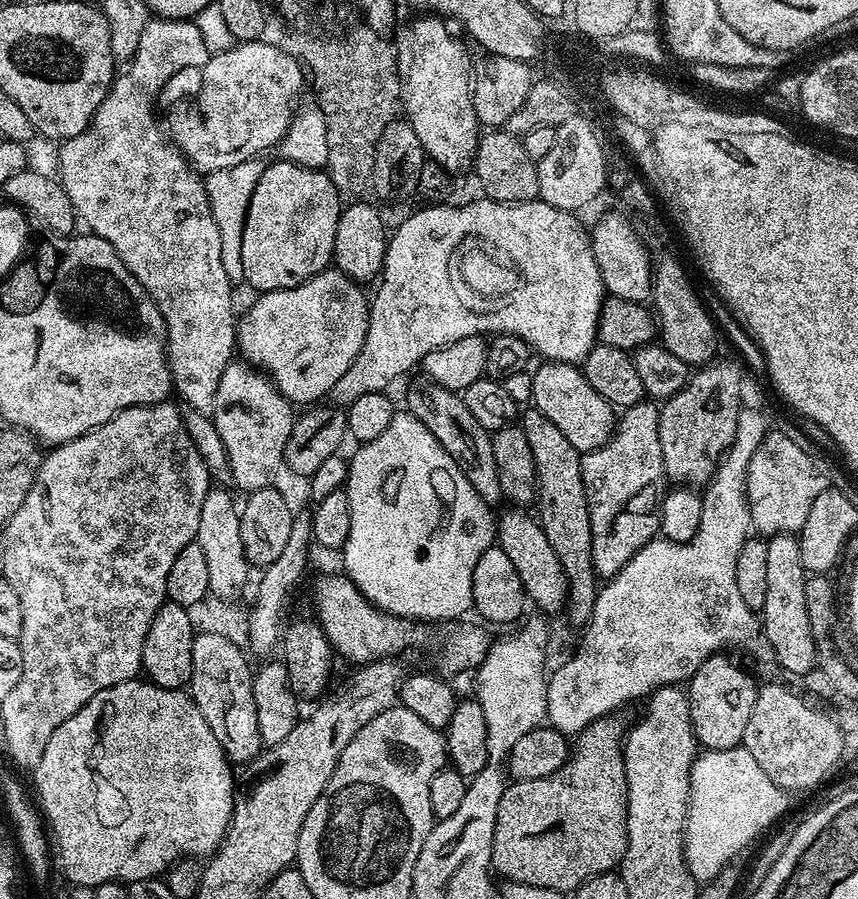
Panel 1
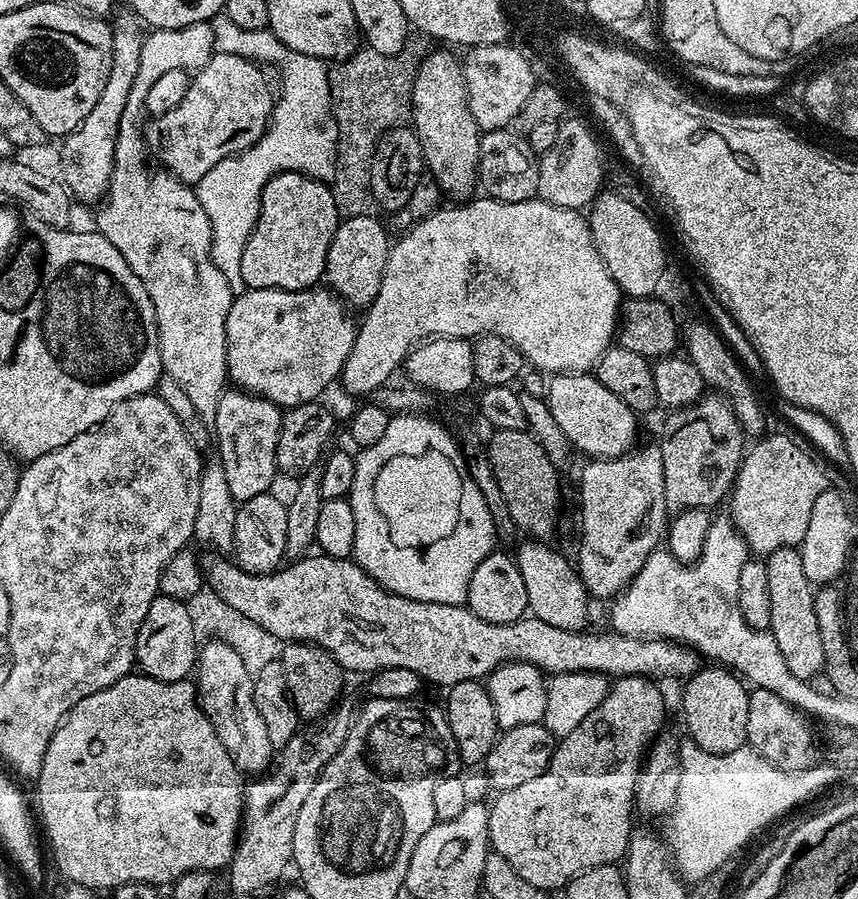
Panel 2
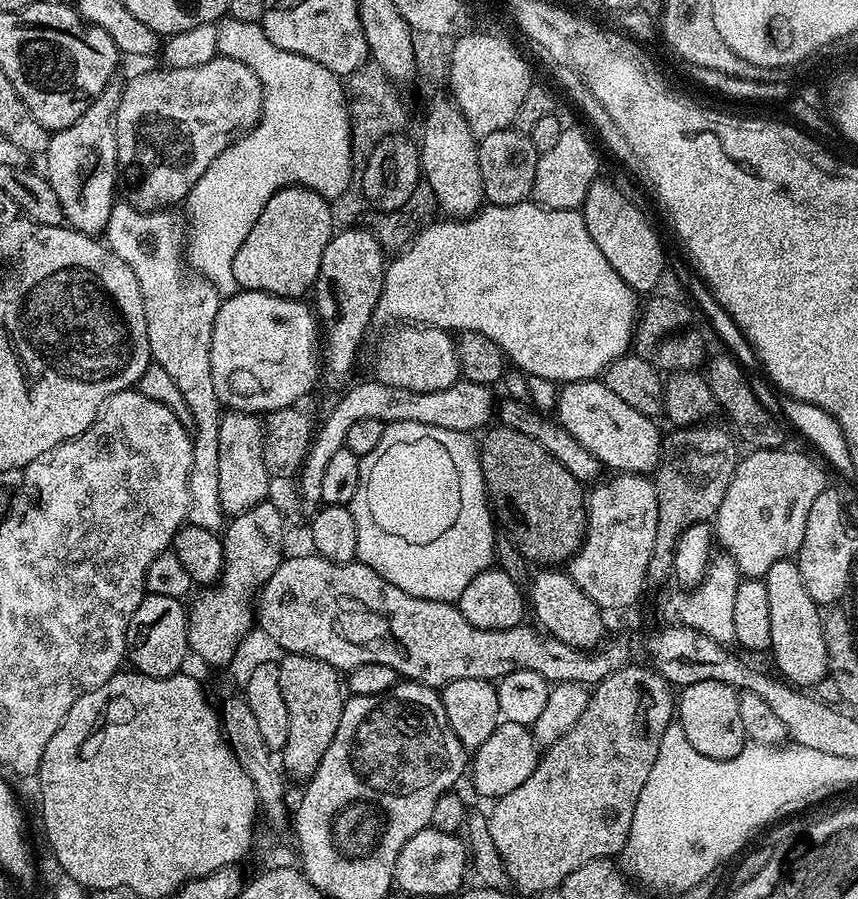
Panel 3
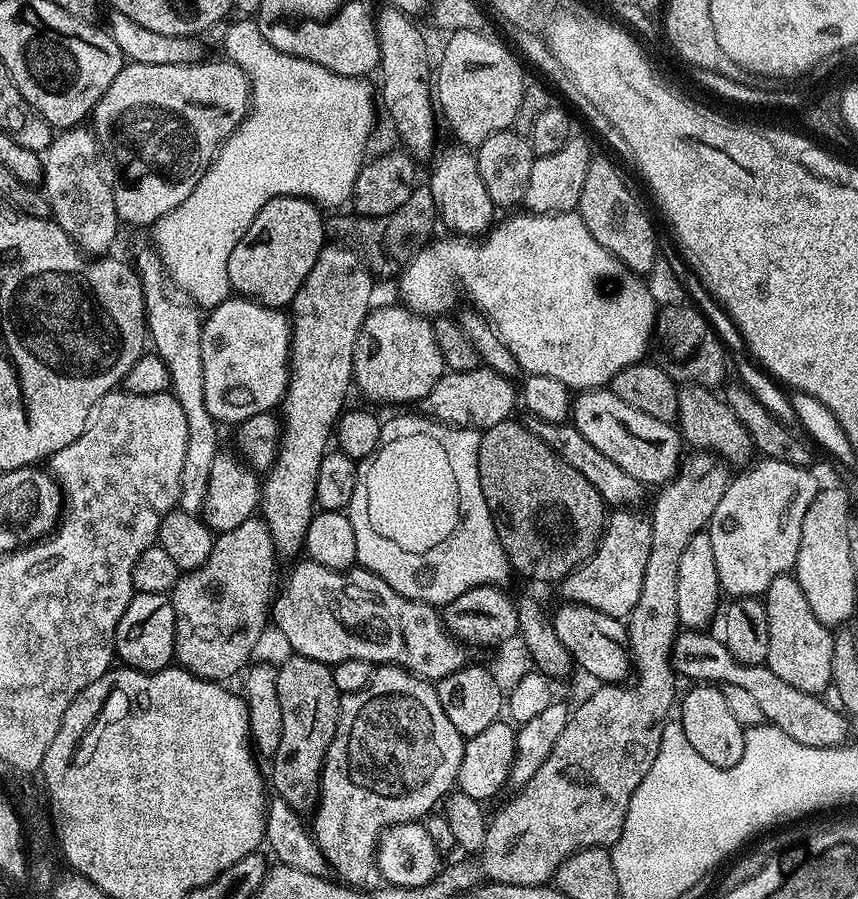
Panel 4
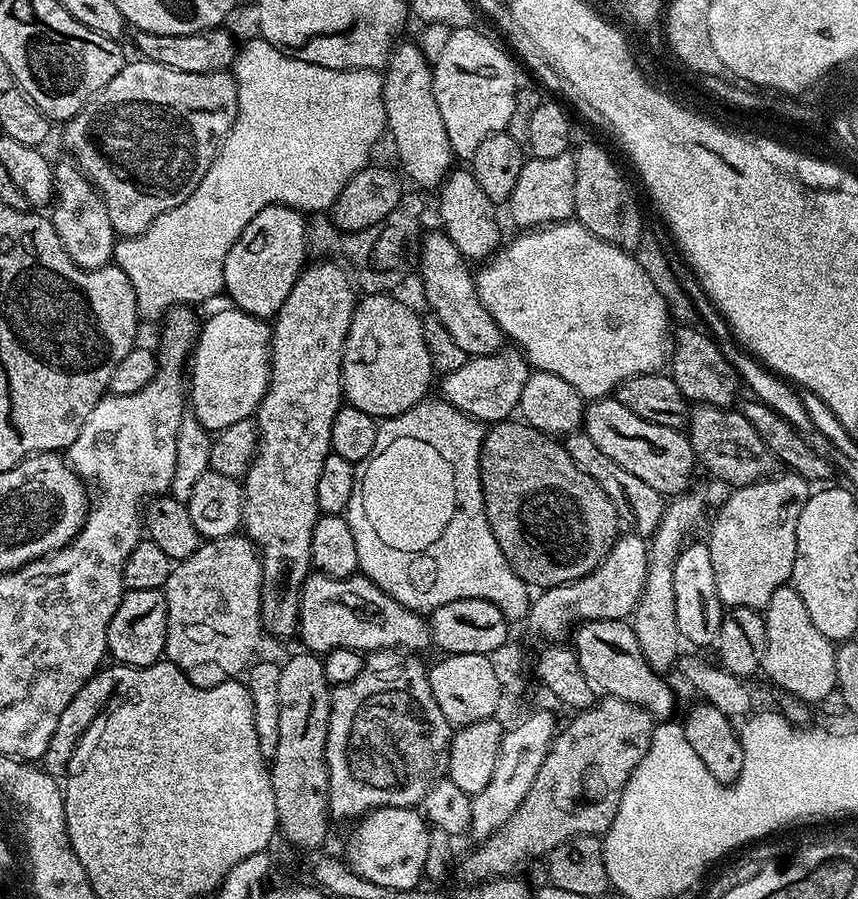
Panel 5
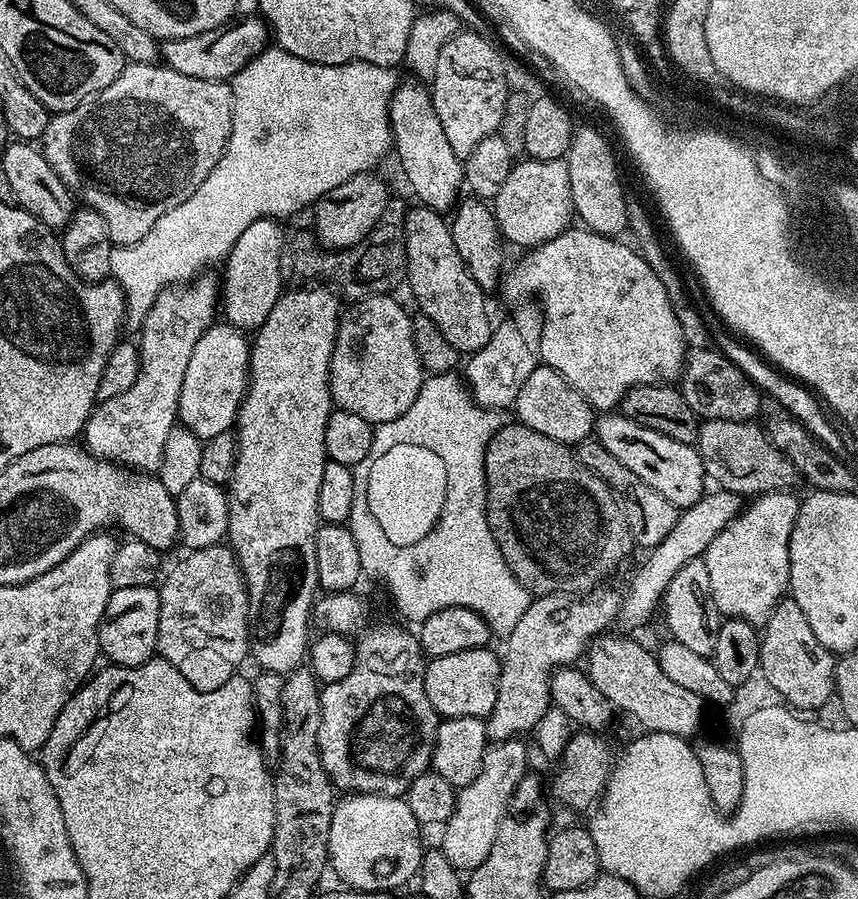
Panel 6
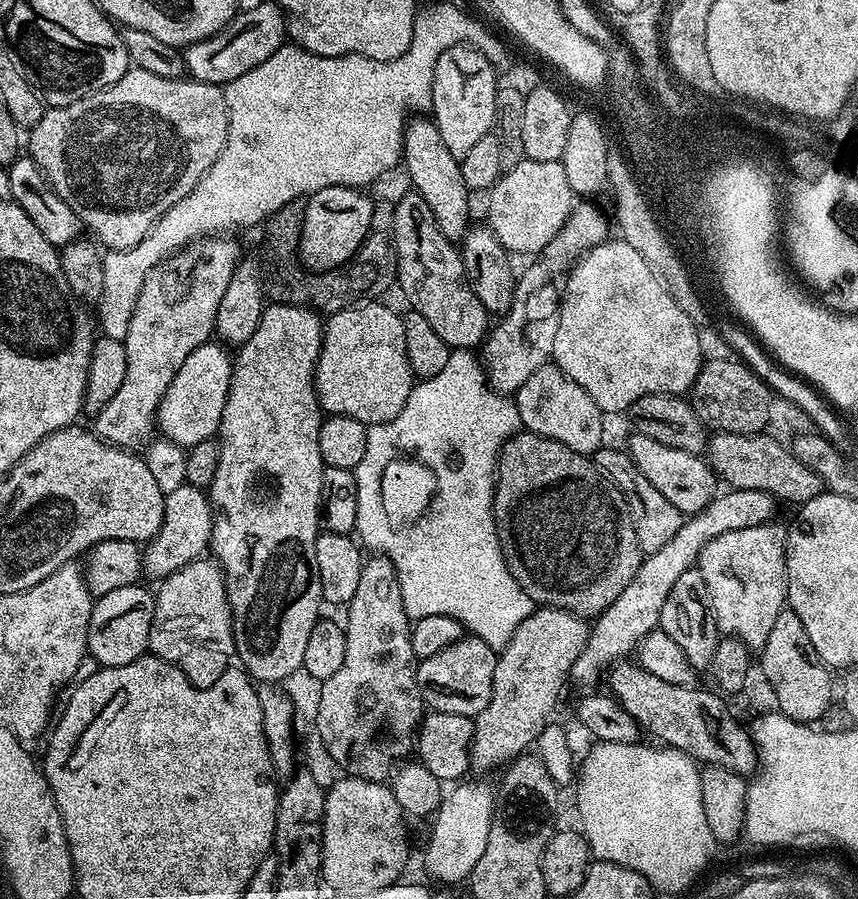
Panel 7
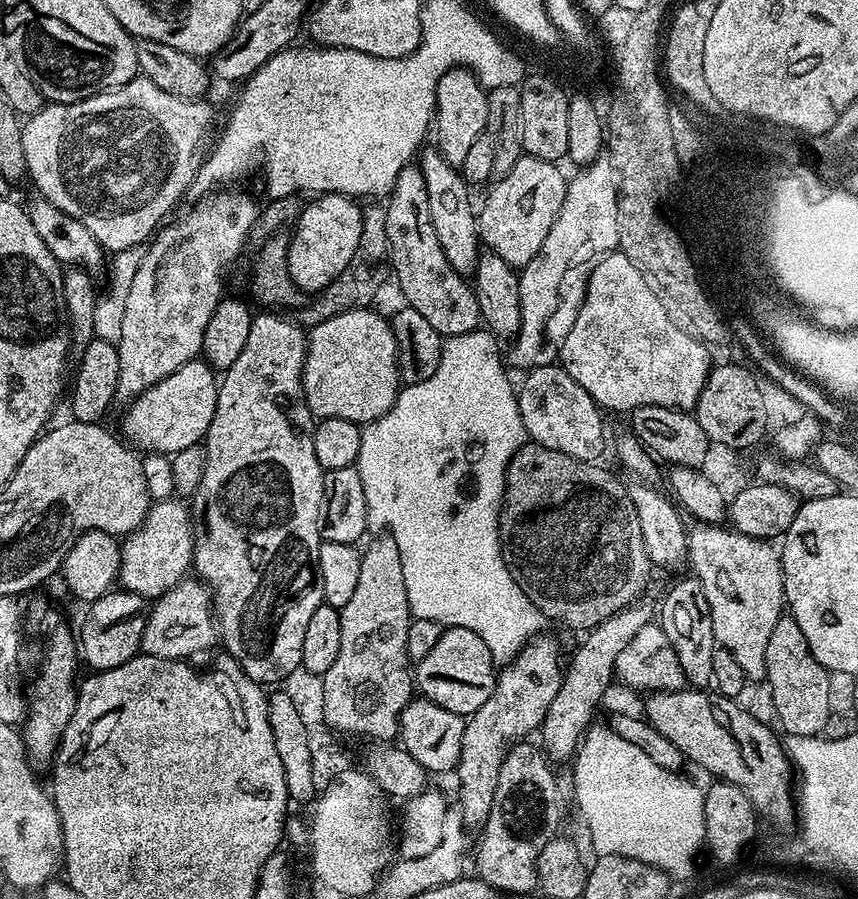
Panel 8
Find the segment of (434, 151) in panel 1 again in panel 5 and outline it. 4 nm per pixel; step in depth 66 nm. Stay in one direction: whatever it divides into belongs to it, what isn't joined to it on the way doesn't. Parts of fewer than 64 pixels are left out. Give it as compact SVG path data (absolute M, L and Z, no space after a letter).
M453 167L452 171L445 176L444 183L440 185L438 195L440 195L440 220L444 223L442 231L450 238L451 242L454 242L454 246L458 248L468 262L473 262L473 260L487 261L502 244L500 220L496 217L498 205L490 198L486 198L482 186L478 186L478 178L474 178L474 174L467 167Z

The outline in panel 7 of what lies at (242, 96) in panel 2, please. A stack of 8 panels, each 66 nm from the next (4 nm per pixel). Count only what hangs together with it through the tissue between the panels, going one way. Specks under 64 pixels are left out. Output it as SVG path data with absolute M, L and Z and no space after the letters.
M132 66L129 67L127 74L118 78L118 82L114 82L111 88L105 88L103 92L95 92L73 104L57 104L49 107L44 111L38 123L31 128L29 136L32 137L29 140L27 137L27 151L30 153L32 161L39 166L42 174L50 182L52 189L58 194L58 198L62 198L62 202L66 202L66 206L70 206L70 210L74 210L74 214L78 214L81 225L87 231L89 228L93 232L89 233L105 249L126 250L130 246L138 246L138 242L142 242L142 238L146 238L146 234L158 222L158 218L162 218L162 214L166 214L166 210L170 210L170 206L174 206L182 198L186 198L186 194L190 194L190 190L194 190L194 186L198 186L198 182L210 170L210 166L214 166L214 162L220 157L228 141L228 107L223 87L219 84L205 84L203 80L191 78L178 80L158 78L158 74L150 74L150 70Z

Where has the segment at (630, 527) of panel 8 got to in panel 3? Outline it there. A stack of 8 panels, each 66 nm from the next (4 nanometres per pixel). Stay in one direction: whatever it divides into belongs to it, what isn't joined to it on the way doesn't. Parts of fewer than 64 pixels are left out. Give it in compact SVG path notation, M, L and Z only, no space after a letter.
M492 427L483 433L484 441L482 439L479 441L478 451L484 490L488 493L488 503L494 509L499 527L513 540L514 546L529 565L563 565L575 556L586 535L588 513L585 485L576 480L574 474L570 474L570 470L566 470L566 466L558 463L545 448L538 446L534 438L526 438L526 434L518 434L518 430L513 428Z

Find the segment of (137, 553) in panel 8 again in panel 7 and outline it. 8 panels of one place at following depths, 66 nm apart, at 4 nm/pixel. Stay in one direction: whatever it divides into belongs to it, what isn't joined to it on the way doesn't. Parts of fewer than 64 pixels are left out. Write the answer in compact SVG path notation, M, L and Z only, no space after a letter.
M186 482L178 486L178 490L167 493L164 497L162 526L156 537L147 541L142 548L143 575L153 576L153 581L159 582L190 561L201 559L209 551L212 543L213 519L212 501L208 499L205 489L195 488Z

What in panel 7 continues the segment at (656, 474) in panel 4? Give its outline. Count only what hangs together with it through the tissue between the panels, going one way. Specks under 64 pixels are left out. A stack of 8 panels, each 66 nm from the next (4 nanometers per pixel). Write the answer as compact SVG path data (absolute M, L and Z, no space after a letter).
M639 434L626 444L626 451L638 470L650 478L650 483L678 510L685 514L695 514L708 507L708 503L718 494L718 476L709 461L703 455L695 456L686 450L674 450L674 446L662 446L662 442L654 442L654 438L646 438Z

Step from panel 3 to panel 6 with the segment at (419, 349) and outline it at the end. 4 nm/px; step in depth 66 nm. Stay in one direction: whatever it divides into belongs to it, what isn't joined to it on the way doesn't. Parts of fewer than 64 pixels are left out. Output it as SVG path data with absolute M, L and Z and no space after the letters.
M385 294L355 301L351 305L352 312L343 313L334 342L334 354L330 358L328 381L333 405L342 410L350 410L350 414L359 414L373 426L394 422L406 414L406 410L414 406L414 398L418 398L418 390L422 390L426 379L424 367L418 358L418 346L414 342L412 316L396 298L395 295Z

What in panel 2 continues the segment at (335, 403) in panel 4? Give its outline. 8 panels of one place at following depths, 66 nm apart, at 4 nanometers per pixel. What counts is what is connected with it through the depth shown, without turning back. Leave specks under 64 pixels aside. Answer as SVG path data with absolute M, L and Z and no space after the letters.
M367 214L341 219L340 225L336 227L334 238L330 242L324 267L323 279L327 287L335 292L345 305L353 309L356 307L360 308L359 310L367 310L372 305L382 286L382 278L386 270L386 258L390 247L389 229L387 227L384 229L373 216Z

